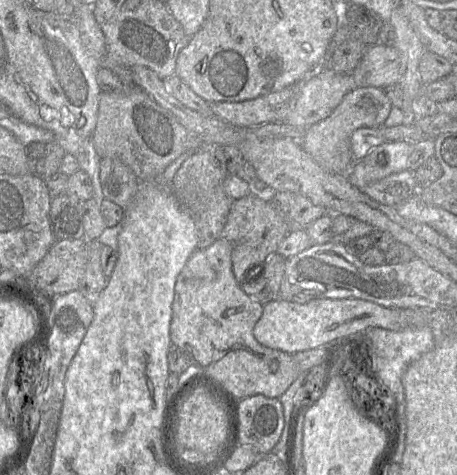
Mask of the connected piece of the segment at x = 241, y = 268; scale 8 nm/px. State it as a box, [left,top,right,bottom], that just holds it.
[220,193,288,284]

